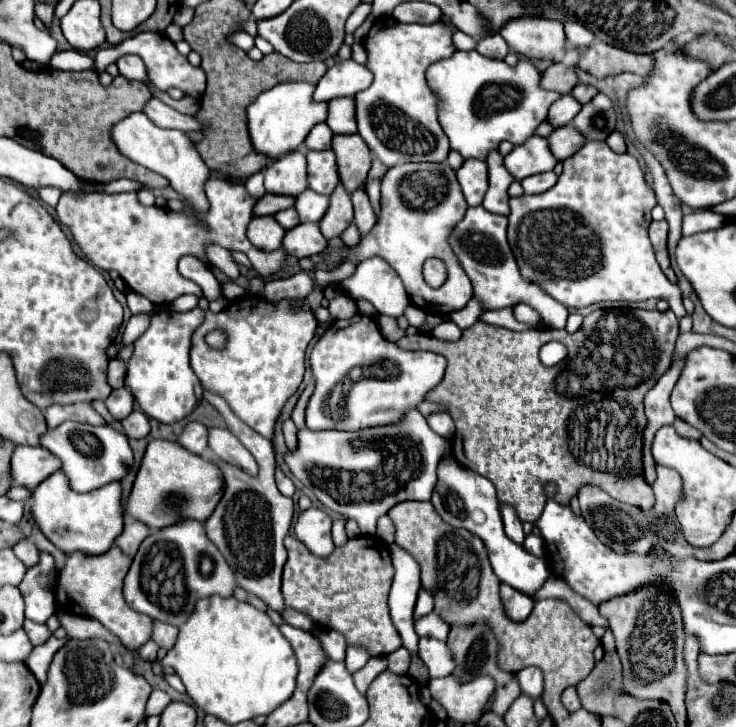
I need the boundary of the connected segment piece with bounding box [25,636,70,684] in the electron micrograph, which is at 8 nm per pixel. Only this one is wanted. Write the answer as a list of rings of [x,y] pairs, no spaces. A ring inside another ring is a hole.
[[[55,636],[49,638],[49,642],[41,644],[41,646],[35,646],[29,660],[25,660],[25,664],[29,666],[29,670],[35,674],[35,678],[43,684],[45,678],[47,678],[47,668],[51,664],[51,658],[53,654],[65,644],[70,638],[57,639]]]

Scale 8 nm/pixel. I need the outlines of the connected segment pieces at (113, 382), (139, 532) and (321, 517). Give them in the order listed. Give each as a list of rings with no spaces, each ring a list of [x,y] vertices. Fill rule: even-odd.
[[[117,358],[109,362],[109,368],[107,368],[107,382],[113,390],[117,388],[123,388],[123,378],[125,378],[125,364],[119,362]]]
[[[127,520],[127,522],[125,522],[125,528],[123,528],[123,532],[117,536],[115,544],[117,544],[125,554],[135,556],[139,544],[141,544],[147,536],[149,536],[149,528],[147,528],[145,524],[141,524],[141,522],[137,522],[137,520],[129,524],[129,520]]]
[[[313,506],[299,514],[295,522],[295,536],[317,556],[327,556],[335,548],[331,540],[331,518]]]

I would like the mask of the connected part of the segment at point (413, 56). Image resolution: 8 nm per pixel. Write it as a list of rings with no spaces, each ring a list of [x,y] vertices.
[[[379,18],[369,30],[363,46],[367,52],[365,68],[371,70],[375,78],[367,90],[355,94],[355,120],[359,126],[359,136],[387,168],[401,162],[443,162],[449,154],[449,140],[445,138],[445,132],[437,122],[437,100],[433,98],[431,90],[425,84],[425,70],[429,64],[449,58],[455,52],[451,44],[449,26],[445,22],[423,26],[423,24],[401,24],[393,18]]]

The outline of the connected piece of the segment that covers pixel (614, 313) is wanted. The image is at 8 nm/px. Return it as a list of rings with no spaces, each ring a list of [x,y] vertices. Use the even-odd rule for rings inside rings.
[[[613,308],[613,310],[591,312],[583,320],[583,326],[573,334],[569,334],[567,330],[551,330],[551,328],[533,328],[533,330],[529,328],[529,330],[523,330],[523,332],[513,332],[513,330],[491,326],[491,324],[485,324],[485,322],[475,322],[471,328],[463,330],[463,334],[457,342],[443,342],[443,340],[433,338],[431,334],[415,334],[415,336],[405,336],[405,338],[397,340],[395,344],[401,346],[403,350],[431,350],[431,352],[437,352],[437,354],[447,358],[447,372],[445,372],[443,380],[425,396],[425,400],[445,406],[447,412],[451,414],[456,426],[454,437],[461,437],[461,440],[456,442],[453,449],[453,452],[455,450],[455,459],[467,468],[471,468],[473,472],[489,478],[495,484],[499,504],[509,504],[523,522],[535,522],[541,516],[543,506],[547,502],[545,484],[549,484],[549,482],[553,482],[557,486],[555,502],[559,502],[559,504],[569,504],[571,496],[577,494],[577,490],[583,484],[595,484],[595,486],[603,488],[609,496],[613,496],[615,500],[641,506],[643,510],[649,510],[655,504],[653,490],[651,490],[649,484],[645,484],[643,470],[641,470],[641,432],[645,428],[643,396],[645,396],[647,390],[651,390],[657,384],[661,374],[665,374],[669,370],[671,354],[673,354],[673,346],[675,346],[677,336],[679,336],[679,320],[675,318],[673,312],[645,312],[645,310],[631,310],[631,308]],[[549,340],[557,340],[557,342],[565,344],[567,350],[569,350],[567,358],[561,364],[551,366],[551,368],[543,366],[541,360],[539,360],[539,350]]]

